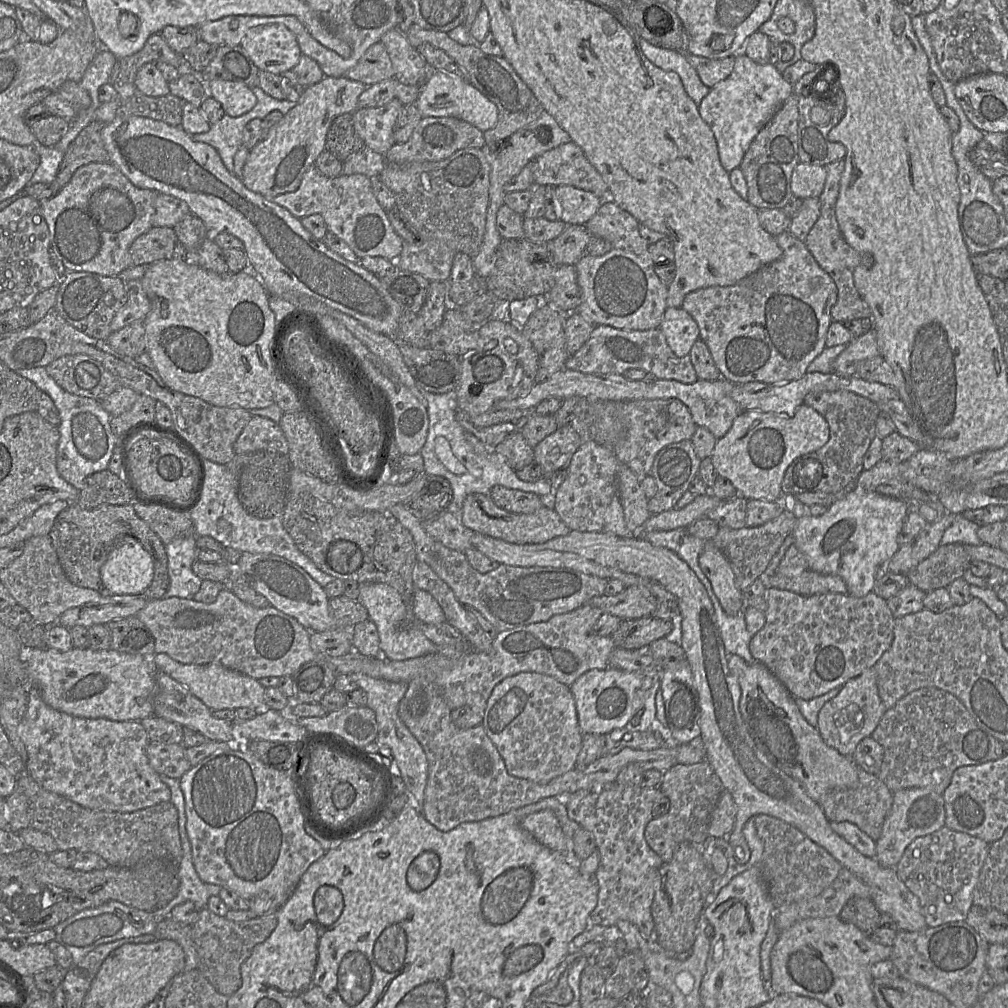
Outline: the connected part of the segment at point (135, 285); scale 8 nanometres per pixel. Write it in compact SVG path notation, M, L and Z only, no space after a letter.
M140 279L125 281L125 289L127 302L112 319L110 324L112 332L137 320L143 320L151 309L151 302L143 290Z

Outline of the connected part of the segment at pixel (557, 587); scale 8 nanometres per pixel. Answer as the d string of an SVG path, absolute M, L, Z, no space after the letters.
M396 504L388 512L412 535L417 560L427 564L452 590L457 600L465 607L478 611L488 620L498 633L534 623L545 622L551 617L575 610L593 597L602 596L608 579L584 574L569 568L515 567L500 564L495 570L481 574L469 563L465 553L451 550L436 541L422 526L422 521L432 520L439 514L420 514L406 504Z

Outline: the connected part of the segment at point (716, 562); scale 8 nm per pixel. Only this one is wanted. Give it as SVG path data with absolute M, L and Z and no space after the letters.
M712 540L705 541L699 556L699 565L724 611L729 615L743 611L746 606L743 591L736 586L734 572L728 559Z

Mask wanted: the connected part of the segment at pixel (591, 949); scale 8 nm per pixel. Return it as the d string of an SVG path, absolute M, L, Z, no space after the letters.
M591 941L584 944L576 952L568 953L551 973L548 980L532 992L530 1003L570 1004L573 1000L573 992L567 982L570 969L581 958L593 958L602 944Z

